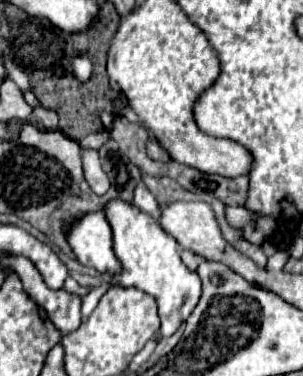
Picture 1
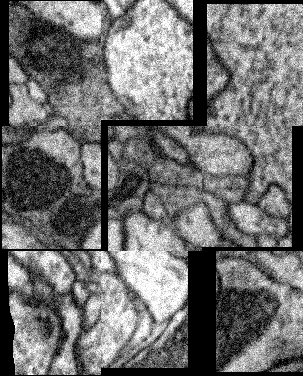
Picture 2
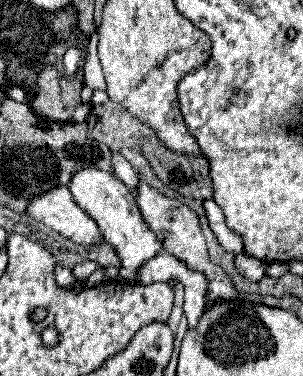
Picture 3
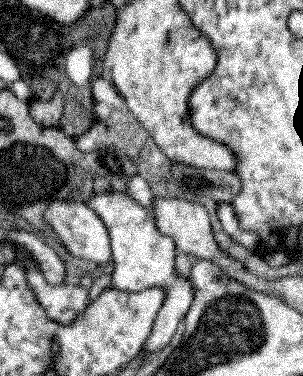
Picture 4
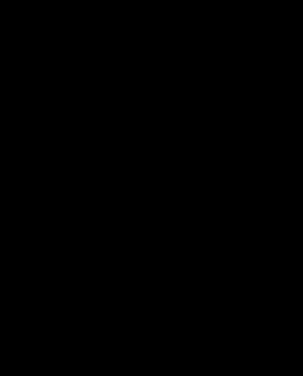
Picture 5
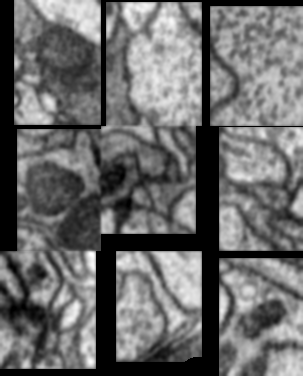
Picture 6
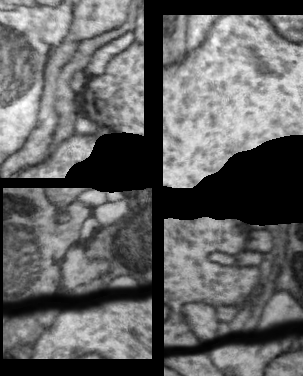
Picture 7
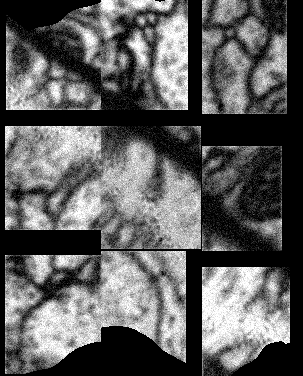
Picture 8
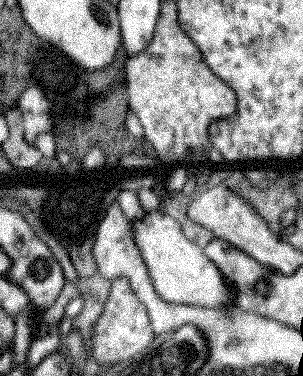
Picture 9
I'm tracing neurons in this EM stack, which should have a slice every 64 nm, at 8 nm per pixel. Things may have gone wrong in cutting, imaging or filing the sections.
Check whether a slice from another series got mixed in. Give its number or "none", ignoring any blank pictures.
8

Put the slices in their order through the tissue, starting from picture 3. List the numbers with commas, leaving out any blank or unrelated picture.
3, 7, 4, 1, 2, 6, 9

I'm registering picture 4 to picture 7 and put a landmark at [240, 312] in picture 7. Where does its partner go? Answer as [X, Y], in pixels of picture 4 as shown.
[56, 258]

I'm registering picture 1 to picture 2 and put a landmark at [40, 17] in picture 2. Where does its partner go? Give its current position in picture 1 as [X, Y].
[32, 16]

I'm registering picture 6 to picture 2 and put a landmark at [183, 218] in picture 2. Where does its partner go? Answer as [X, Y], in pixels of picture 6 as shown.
[169, 201]

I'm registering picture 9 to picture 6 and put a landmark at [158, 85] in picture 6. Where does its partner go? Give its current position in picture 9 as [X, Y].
[154, 96]

